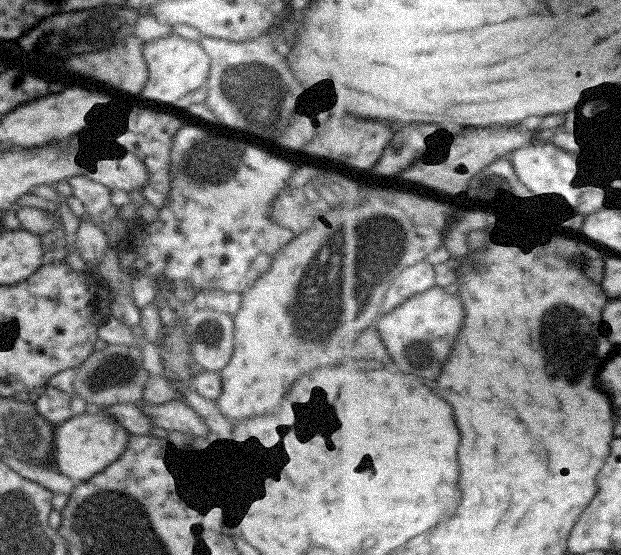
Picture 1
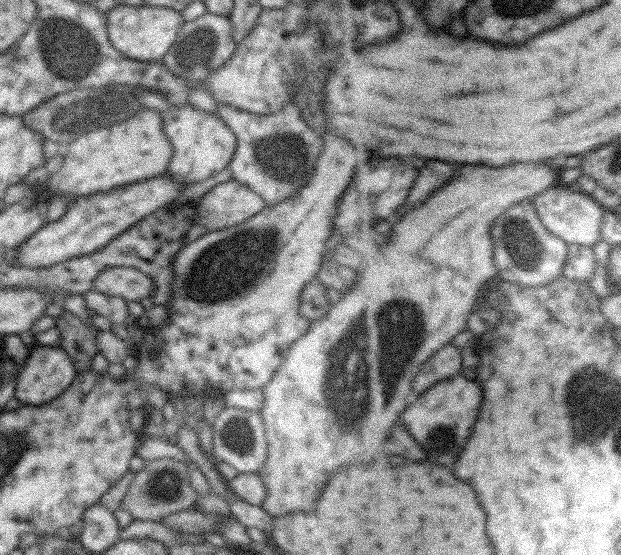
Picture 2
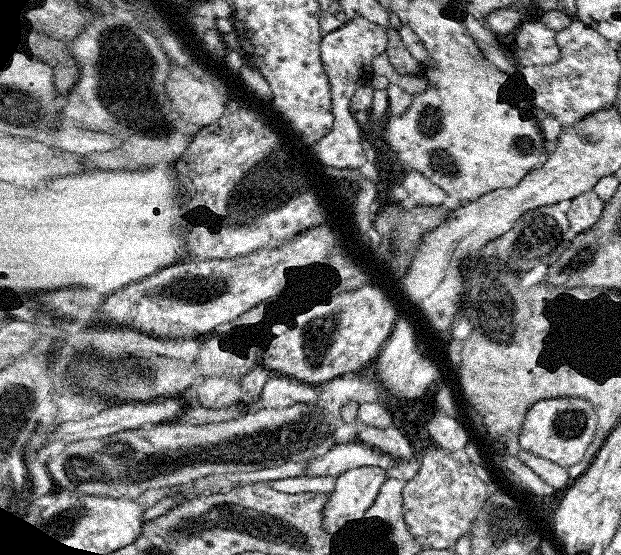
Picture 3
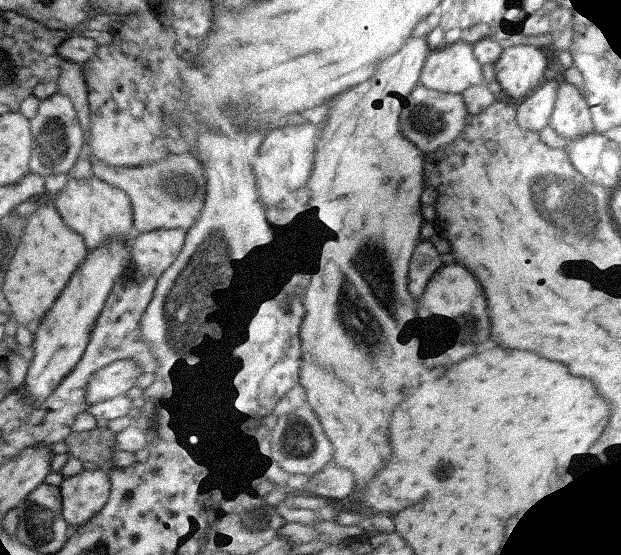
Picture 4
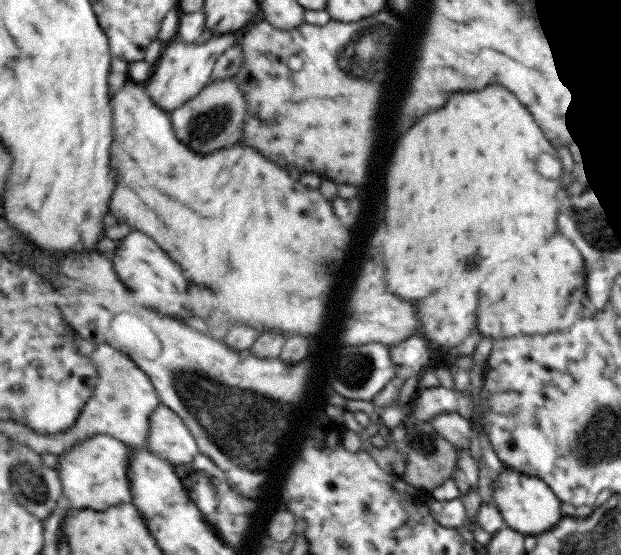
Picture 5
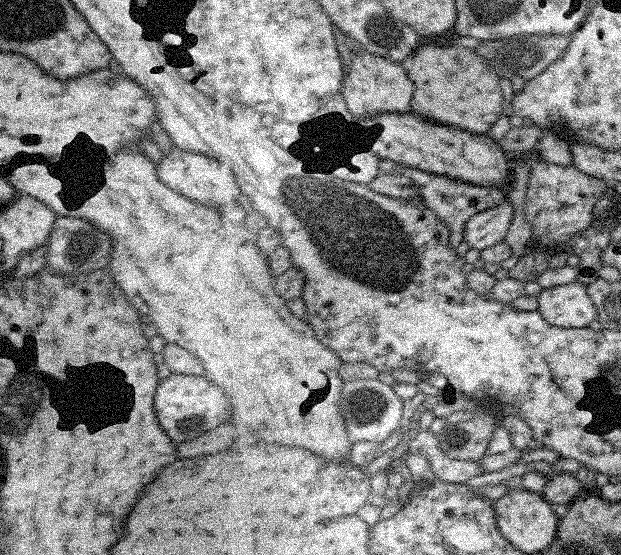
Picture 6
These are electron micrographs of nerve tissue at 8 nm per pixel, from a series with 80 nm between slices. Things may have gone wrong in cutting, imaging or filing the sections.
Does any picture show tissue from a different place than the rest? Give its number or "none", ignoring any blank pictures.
3

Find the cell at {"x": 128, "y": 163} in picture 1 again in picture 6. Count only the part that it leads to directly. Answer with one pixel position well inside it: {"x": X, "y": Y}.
{"x": 489, "y": 228}

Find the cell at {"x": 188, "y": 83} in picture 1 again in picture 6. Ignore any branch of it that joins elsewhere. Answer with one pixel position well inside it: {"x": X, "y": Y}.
{"x": 374, "y": 85}

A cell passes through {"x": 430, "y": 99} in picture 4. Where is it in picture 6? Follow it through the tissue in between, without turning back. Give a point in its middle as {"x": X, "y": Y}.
{"x": 71, "y": 246}

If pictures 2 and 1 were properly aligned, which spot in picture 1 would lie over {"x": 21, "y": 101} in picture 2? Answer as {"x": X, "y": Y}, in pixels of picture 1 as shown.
{"x": 7, "y": 20}

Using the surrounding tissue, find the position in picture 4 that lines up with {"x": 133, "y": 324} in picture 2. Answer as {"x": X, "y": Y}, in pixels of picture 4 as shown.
{"x": 147, "y": 408}

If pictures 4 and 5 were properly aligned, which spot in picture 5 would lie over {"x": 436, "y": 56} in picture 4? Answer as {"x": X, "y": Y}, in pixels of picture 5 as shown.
{"x": 157, "y": 82}

